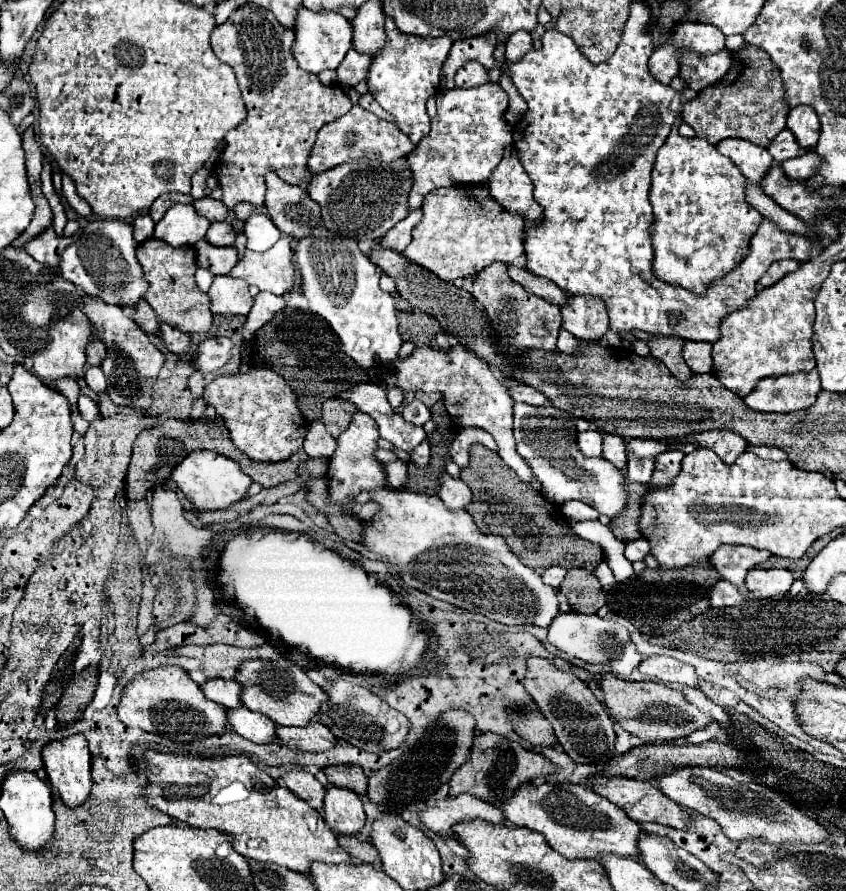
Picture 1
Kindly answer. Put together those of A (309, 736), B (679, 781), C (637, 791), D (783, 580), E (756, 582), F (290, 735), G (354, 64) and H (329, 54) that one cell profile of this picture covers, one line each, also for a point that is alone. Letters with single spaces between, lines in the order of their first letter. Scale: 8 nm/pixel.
A F
B
C
D E
G
H

